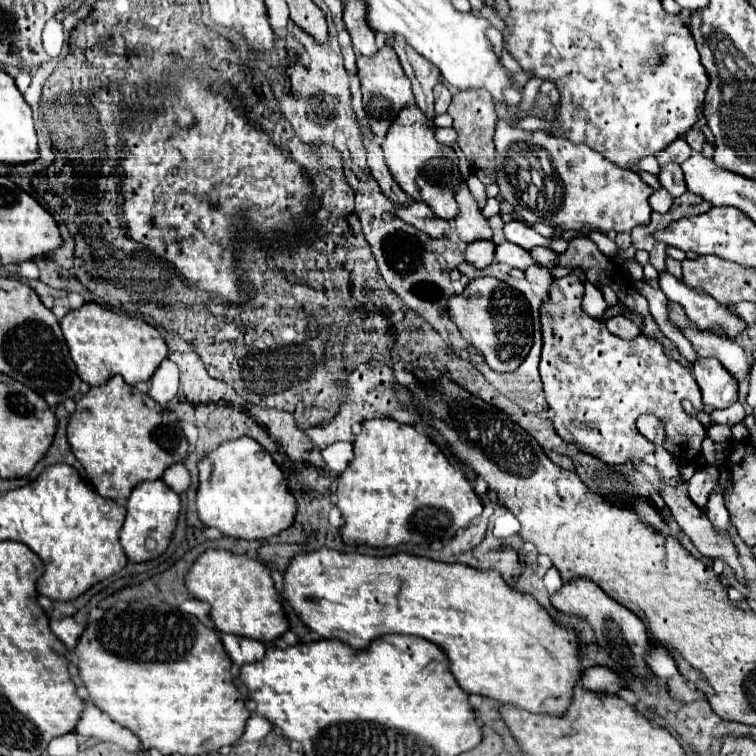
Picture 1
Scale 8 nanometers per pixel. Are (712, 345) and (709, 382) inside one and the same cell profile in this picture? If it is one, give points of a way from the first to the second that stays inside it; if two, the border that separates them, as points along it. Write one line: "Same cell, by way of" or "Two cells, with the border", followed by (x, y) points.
Two cells, with the border (697, 357), (716, 358), (727, 370), (727, 373), (730, 373), (731, 377), (734, 377), (735, 381), (739, 382)

